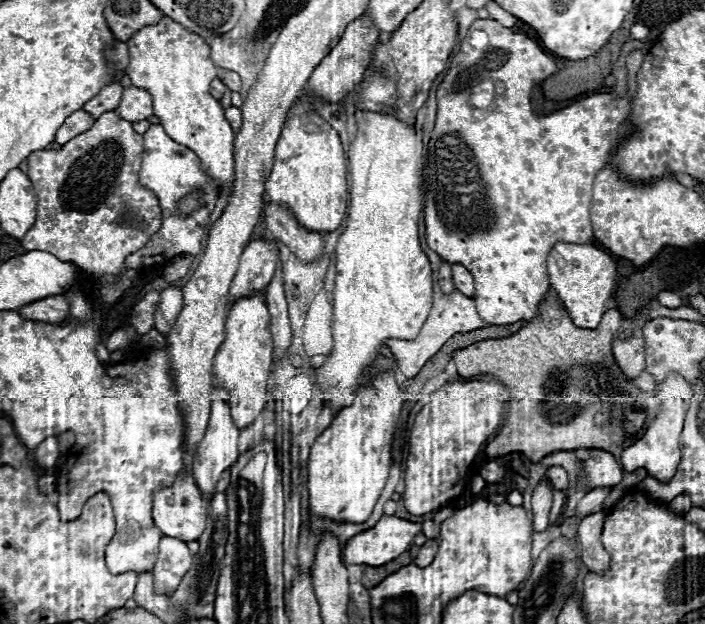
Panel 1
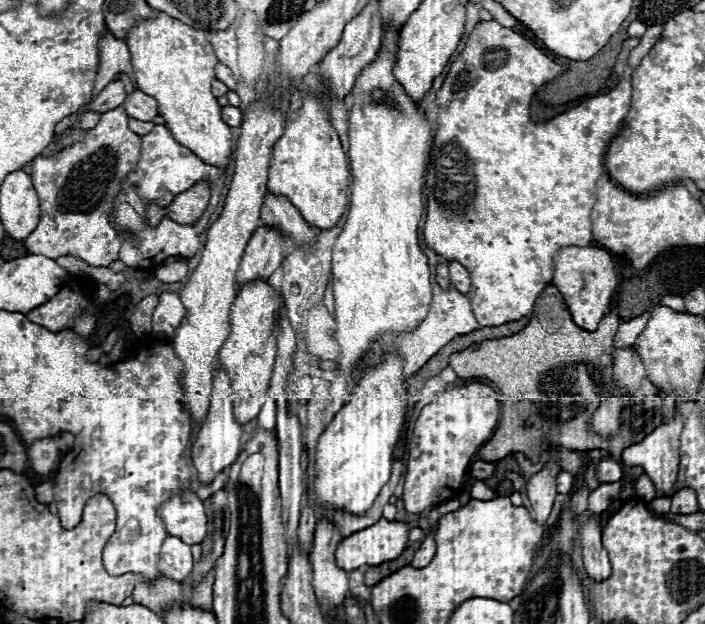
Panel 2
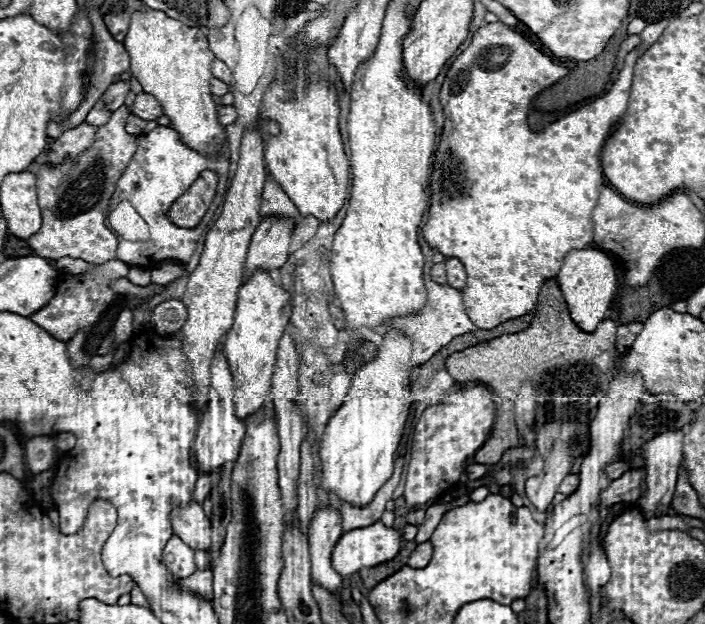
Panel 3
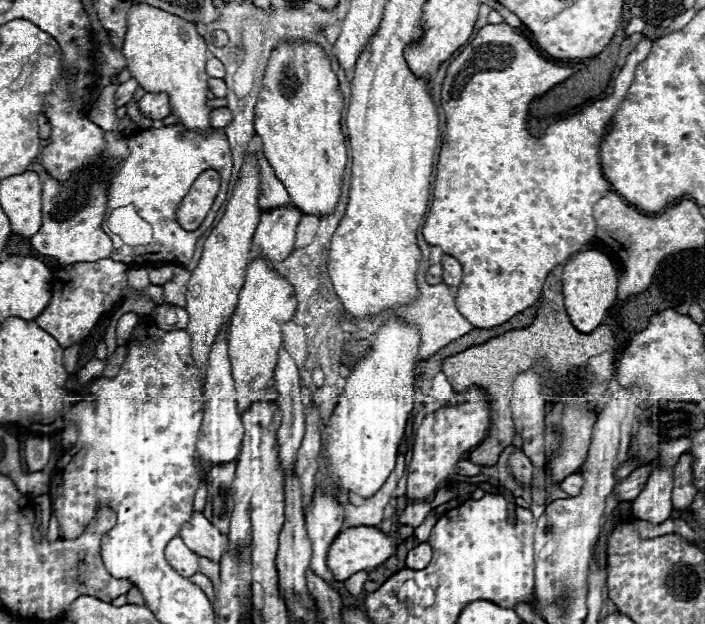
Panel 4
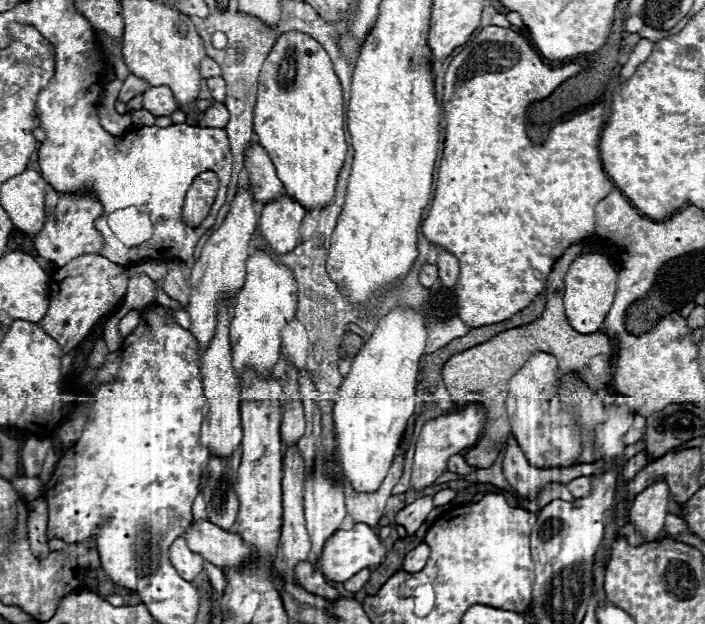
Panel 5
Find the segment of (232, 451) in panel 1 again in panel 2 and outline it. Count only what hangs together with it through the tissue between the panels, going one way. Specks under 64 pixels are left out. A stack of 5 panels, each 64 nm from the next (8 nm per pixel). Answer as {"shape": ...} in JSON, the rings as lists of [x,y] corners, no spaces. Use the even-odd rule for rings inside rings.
{"shape":[[[216,370],[214,374],[214,394],[210,398],[210,410],[208,418],[204,420],[204,426],[200,428],[194,444],[192,444],[192,462],[198,470],[198,480],[202,484],[212,484],[216,474],[220,474],[226,466],[234,464],[240,454],[240,436],[242,426],[232,416],[232,402],[230,402],[232,390],[228,386],[228,376],[222,370]]]}

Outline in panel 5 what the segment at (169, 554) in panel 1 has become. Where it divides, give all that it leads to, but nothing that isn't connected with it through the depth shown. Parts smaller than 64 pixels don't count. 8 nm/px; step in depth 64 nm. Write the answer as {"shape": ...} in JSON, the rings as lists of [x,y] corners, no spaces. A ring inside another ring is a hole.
{"shape":[[[176,538],[170,546],[170,562],[178,570],[178,574],[186,580],[194,580],[202,572],[204,558],[192,550],[188,550],[184,538]]]}

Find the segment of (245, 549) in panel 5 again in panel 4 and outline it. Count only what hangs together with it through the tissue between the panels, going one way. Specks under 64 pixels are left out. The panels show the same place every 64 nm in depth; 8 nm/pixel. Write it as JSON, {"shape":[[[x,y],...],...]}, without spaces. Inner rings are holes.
{"shape":[[[192,512],[190,522],[182,524],[178,536],[184,540],[184,544],[194,550],[200,556],[206,556],[214,562],[220,562],[220,556],[224,550],[228,550],[228,538],[222,536],[206,518],[202,512]]]}

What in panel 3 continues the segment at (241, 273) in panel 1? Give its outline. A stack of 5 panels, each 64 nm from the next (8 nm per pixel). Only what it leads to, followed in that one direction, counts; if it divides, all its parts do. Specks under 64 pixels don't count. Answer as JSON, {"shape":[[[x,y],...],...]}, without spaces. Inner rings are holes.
{"shape":[[[264,218],[250,242],[244,262],[244,278],[250,278],[254,270],[278,270],[288,260],[290,238],[292,222],[284,218]]]}

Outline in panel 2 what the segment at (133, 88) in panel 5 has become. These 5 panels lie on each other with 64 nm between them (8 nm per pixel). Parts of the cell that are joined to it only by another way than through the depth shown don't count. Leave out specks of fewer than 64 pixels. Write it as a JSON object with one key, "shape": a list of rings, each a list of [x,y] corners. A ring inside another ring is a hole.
{"shape":[[[110,82],[90,104],[88,104],[88,110],[92,112],[108,112],[108,110],[114,110],[118,108],[126,98],[126,92],[124,92],[124,84],[122,82]]]}

